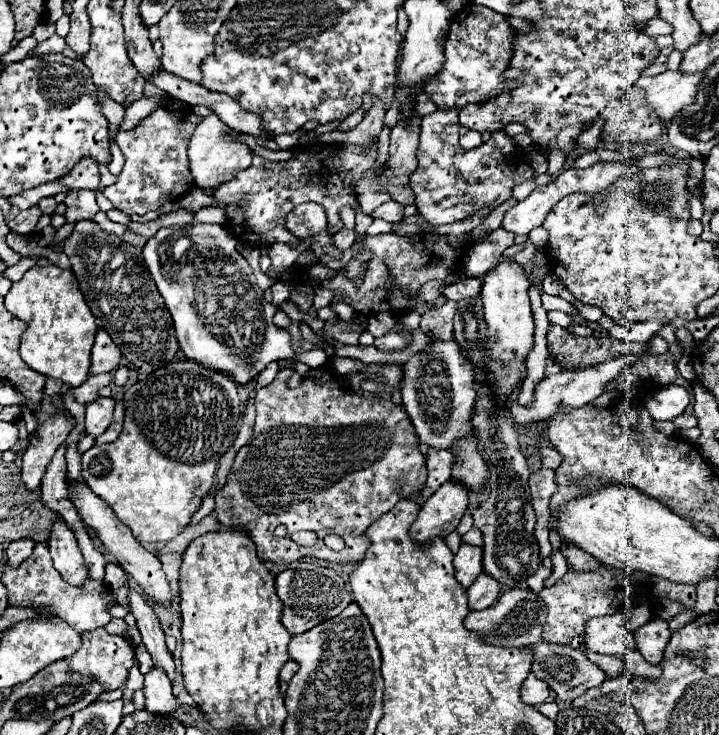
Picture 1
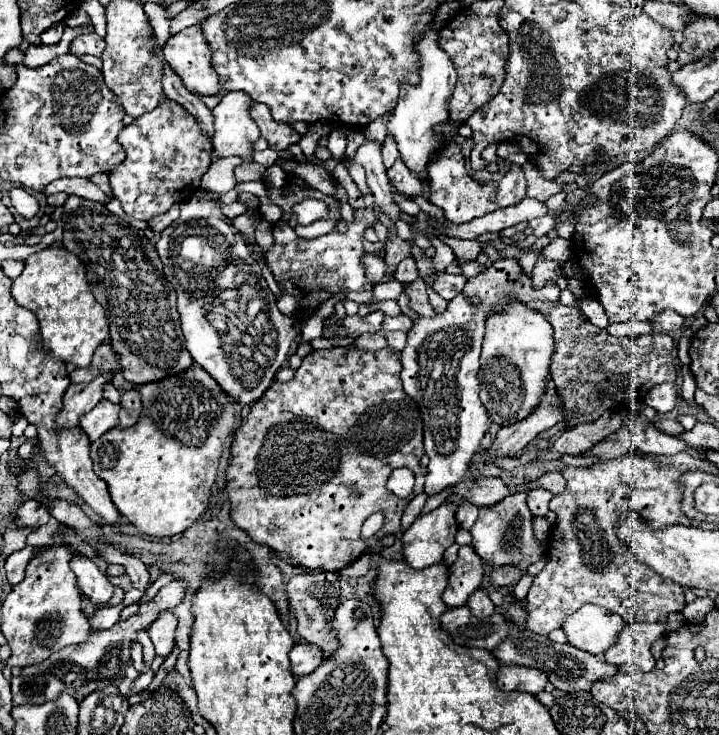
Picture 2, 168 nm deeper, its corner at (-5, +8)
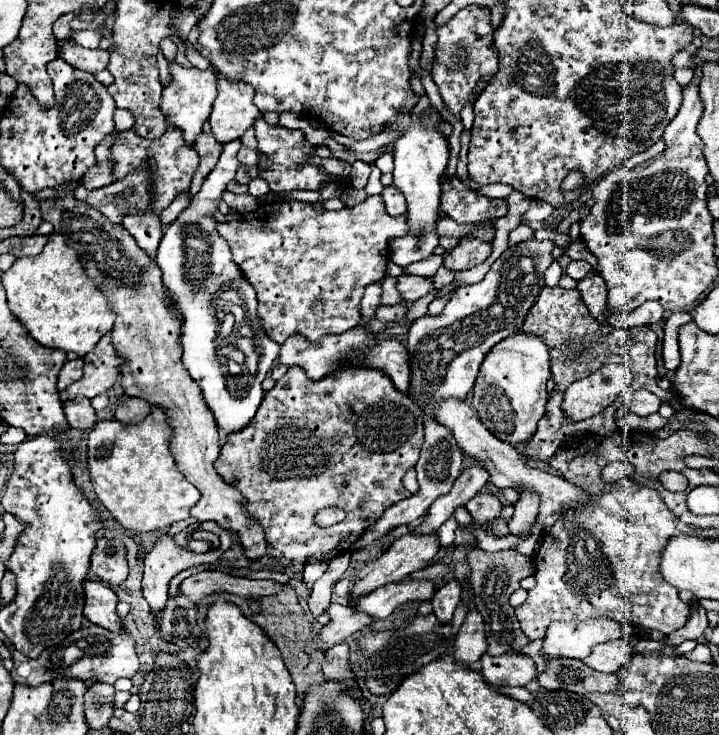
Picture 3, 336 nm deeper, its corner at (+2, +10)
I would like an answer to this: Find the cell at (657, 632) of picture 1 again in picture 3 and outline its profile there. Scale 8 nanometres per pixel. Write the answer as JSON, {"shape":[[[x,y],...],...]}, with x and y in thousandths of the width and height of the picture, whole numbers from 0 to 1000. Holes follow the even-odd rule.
{"shape":[[[857,869],[829,878],[809,902],[834,916],[857,916],[865,905],[871,905],[871,899],[876,899],[876,894],[879,883],[868,875],[868,869]]]}

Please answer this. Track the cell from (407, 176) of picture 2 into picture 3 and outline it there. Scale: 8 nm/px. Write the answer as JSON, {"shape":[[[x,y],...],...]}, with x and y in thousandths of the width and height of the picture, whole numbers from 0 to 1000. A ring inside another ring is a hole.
{"shape":[[[548,252],[537,254],[534,263],[531,263],[531,271],[537,276],[537,290],[545,293],[545,295],[554,295],[554,293],[565,293],[565,273],[559,268],[559,263],[554,263],[548,257]]]}

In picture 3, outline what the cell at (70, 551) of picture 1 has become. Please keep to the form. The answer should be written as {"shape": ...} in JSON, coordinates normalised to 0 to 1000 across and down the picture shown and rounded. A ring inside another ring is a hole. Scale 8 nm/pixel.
{"shape":[[[120,790],[117,839],[125,848],[164,861],[170,856],[170,845],[161,837],[161,820],[164,812],[150,796],[142,796],[139,790]]]}

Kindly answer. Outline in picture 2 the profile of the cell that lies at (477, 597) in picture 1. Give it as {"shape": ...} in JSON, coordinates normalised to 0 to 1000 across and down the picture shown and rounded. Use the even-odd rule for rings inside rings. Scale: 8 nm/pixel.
{"shape":[[[663,801],[663,804],[652,812],[650,823],[655,826],[658,837],[666,837],[666,839],[677,839],[677,837],[683,837],[683,834],[688,831],[688,823],[683,820],[677,801]]]}

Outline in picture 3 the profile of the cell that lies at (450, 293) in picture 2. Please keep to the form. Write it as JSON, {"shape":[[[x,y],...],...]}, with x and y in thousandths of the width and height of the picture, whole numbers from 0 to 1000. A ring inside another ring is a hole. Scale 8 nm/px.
{"shape":[[[556,374],[554,380],[554,399],[565,410],[581,410],[595,396],[604,393],[604,385],[595,377],[576,377],[576,374]]]}

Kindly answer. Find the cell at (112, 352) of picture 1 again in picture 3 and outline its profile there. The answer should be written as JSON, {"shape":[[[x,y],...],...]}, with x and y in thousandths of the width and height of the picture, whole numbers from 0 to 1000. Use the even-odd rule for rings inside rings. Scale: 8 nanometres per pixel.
{"shape":[[[114,487],[93,491],[83,503],[79,520],[82,532],[90,531],[100,521],[111,517],[115,512],[117,491]]]}

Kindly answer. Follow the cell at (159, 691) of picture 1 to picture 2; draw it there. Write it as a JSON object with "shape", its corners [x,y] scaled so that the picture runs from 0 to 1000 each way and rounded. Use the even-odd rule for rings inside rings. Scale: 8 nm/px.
{"shape":[[[227,831],[227,834],[210,848],[210,853],[207,853],[207,867],[210,867],[210,872],[213,872],[213,878],[216,878],[216,888],[218,888],[221,894],[232,894],[232,891],[238,888],[238,883],[241,883],[241,878],[243,878],[243,867],[241,867],[243,853],[246,853],[246,842],[243,842],[238,834],[232,834],[232,831]]]}

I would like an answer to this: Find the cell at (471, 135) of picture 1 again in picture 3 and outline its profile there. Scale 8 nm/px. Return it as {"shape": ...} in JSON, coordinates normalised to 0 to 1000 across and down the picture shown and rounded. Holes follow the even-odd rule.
{"shape":[[[595,148],[587,159],[576,154],[559,154],[554,165],[542,176],[562,178],[562,186],[545,195],[548,200],[548,254],[556,257],[567,276],[567,309],[570,314],[562,322],[545,325],[542,331],[542,352],[551,361],[570,361],[604,347],[609,336],[606,301],[612,298],[612,244],[623,224],[626,205],[623,192],[606,173],[615,167],[609,151]]]}

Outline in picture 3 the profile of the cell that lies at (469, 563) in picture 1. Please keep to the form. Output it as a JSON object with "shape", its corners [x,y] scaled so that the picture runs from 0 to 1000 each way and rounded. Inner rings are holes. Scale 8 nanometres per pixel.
{"shape":[[[626,790],[620,793],[615,801],[609,801],[604,807],[604,812],[598,815],[601,826],[604,826],[604,837],[609,839],[609,845],[615,850],[623,850],[629,845],[629,837],[640,820],[640,810],[643,810],[643,799],[637,790]]]}

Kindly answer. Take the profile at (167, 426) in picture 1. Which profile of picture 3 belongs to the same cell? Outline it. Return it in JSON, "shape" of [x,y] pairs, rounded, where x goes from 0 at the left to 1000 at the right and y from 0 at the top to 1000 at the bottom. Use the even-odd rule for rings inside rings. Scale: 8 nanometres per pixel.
{"shape":[[[214,556],[197,576],[172,578],[161,570],[139,573],[122,589],[122,638],[131,668],[145,690],[161,703],[161,709],[181,722],[220,722],[236,717],[242,709],[261,706],[264,693],[278,676],[275,665],[264,654],[259,654],[259,649],[245,635],[245,627],[234,611],[239,595],[234,584],[236,578],[231,576],[231,562],[225,562],[225,556]]]}

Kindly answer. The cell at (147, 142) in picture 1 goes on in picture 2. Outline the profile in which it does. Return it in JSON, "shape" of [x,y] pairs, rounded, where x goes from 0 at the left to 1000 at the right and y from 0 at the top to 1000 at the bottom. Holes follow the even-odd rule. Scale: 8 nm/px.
{"shape":[[[229,137],[213,151],[199,154],[166,181],[177,214],[157,235],[152,252],[157,268],[168,273],[177,293],[204,301],[229,290],[243,273],[263,271],[274,257],[282,235],[293,224],[293,189],[280,178],[277,165],[243,137]]]}

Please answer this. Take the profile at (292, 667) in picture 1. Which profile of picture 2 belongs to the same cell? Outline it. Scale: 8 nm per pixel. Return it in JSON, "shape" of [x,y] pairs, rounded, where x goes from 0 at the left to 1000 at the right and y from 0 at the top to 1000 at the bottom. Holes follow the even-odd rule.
{"shape":[[[410,878],[405,883],[405,913],[410,921],[433,916],[441,905],[449,899],[449,886],[444,880],[430,880],[430,878]]]}

